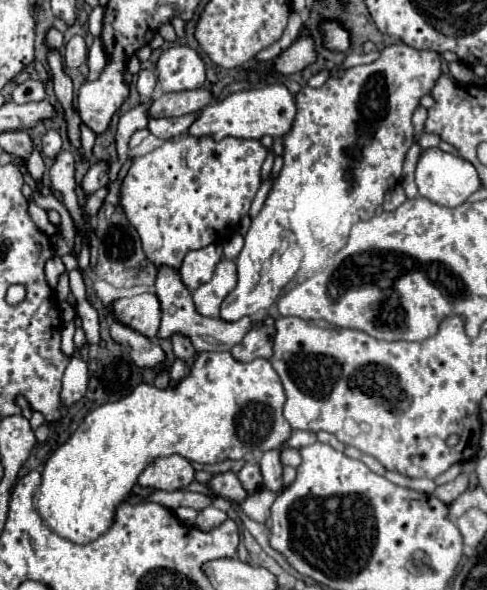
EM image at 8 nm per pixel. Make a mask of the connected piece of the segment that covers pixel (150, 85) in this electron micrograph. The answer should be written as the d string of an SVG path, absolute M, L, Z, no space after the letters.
M144 69L144 71L138 73L138 83L136 83L136 87L138 87L138 93L140 93L142 97L150 97L152 91L154 91L154 85L156 85L156 75L154 75L154 71Z

